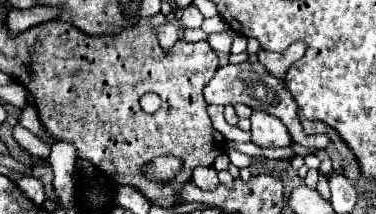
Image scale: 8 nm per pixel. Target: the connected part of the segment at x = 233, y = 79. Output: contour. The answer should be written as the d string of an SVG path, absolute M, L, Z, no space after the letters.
M240 63L240 65L226 65L226 67L220 67L218 73L214 75L214 79L204 87L204 97L206 97L206 103L214 103L214 105L236 105L236 103L244 103L256 111L264 111L264 113L270 113L274 117L278 117L288 133L292 135L292 141L298 143L298 145L304 145L308 149L326 149L330 145L330 137L326 133L320 133L320 135L312 135L312 137L318 137L318 139L310 139L308 135L304 135L302 131L302 125L298 121L298 107L296 107L296 101L292 99L290 91L286 89L284 81L278 81L276 77L272 77L260 63Z

